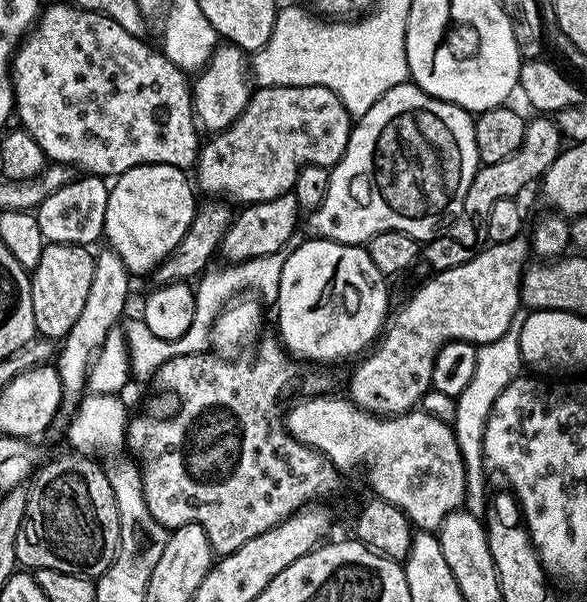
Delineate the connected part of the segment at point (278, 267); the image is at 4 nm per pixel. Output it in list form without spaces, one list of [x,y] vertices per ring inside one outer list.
[[[282,250],[278,253],[270,253],[266,257],[254,257],[250,261],[228,263],[221,271],[209,269],[203,272],[194,287],[196,292],[194,321],[190,321],[190,329],[186,329],[182,337],[170,340],[157,337],[154,333],[150,333],[149,327],[141,318],[136,317],[132,320],[129,318],[125,322],[123,333],[128,347],[131,378],[134,381],[146,381],[159,372],[161,365],[174,357],[203,354],[209,346],[214,321],[226,304],[241,293],[255,293],[265,304],[275,304],[278,285],[282,281],[282,265],[286,265],[287,256],[288,251]]]

